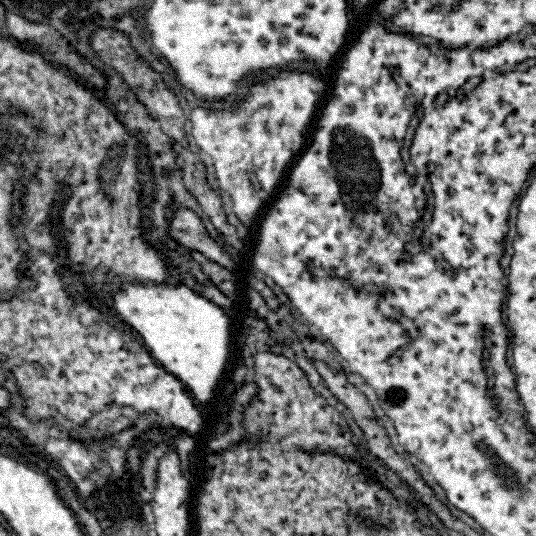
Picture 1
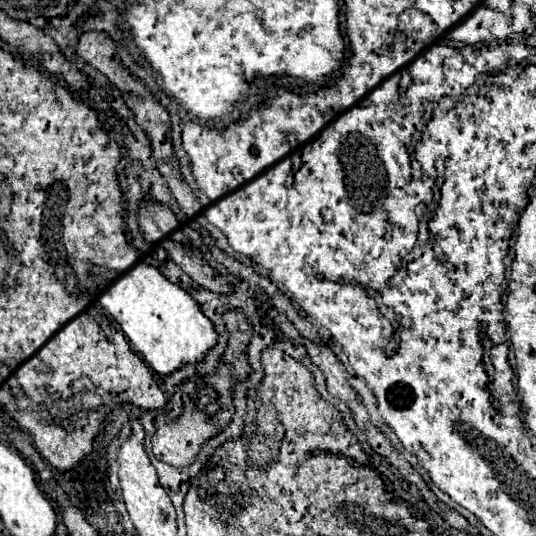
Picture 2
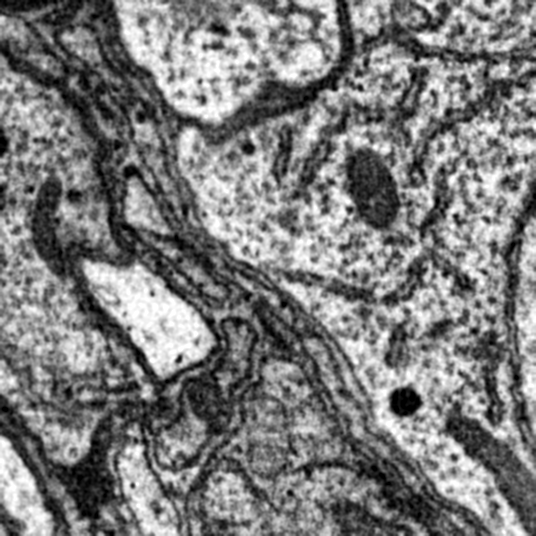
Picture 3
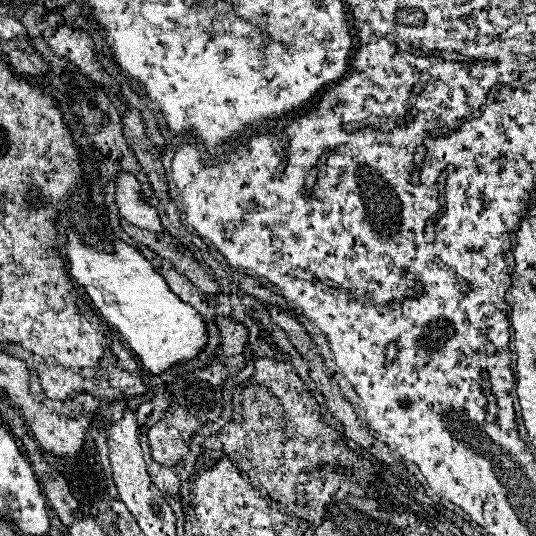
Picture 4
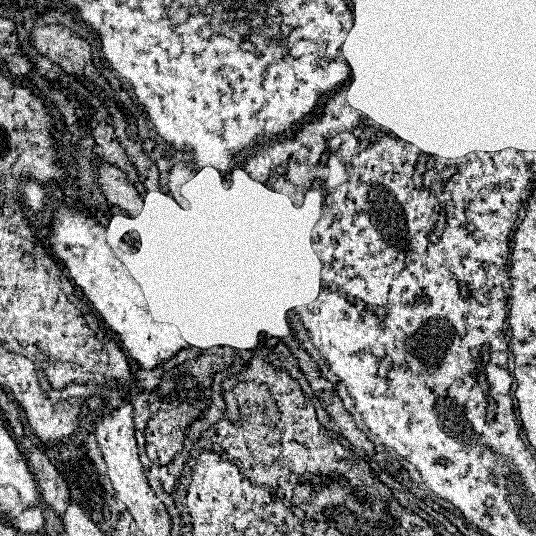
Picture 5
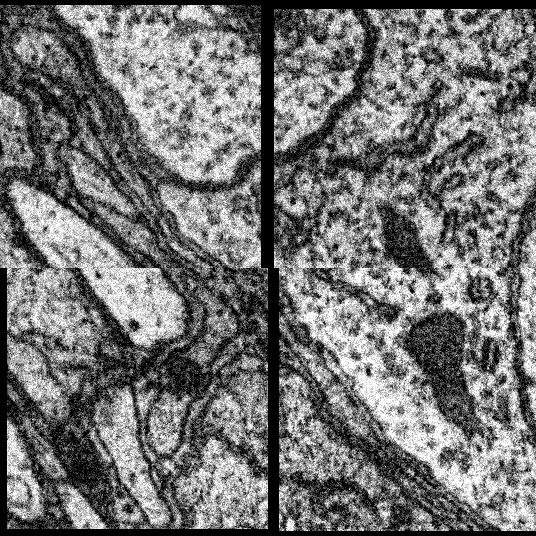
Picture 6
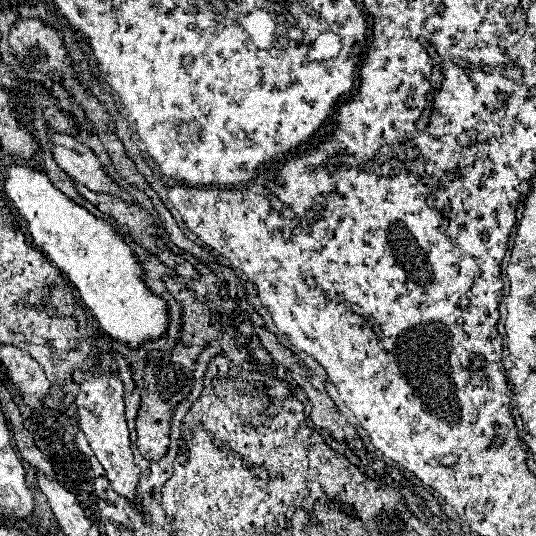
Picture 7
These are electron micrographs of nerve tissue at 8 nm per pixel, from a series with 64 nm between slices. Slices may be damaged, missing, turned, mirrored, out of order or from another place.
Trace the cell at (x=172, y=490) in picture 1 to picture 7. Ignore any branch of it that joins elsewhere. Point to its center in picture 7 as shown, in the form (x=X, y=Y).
(x=100, y=406)

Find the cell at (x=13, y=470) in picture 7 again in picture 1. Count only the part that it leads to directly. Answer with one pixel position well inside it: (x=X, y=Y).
(x=24, y=496)

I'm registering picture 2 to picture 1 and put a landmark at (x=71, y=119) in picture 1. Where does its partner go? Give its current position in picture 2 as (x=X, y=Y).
(x=68, y=123)

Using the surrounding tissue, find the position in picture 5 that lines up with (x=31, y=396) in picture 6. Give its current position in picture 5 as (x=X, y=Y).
(x=24, y=403)

